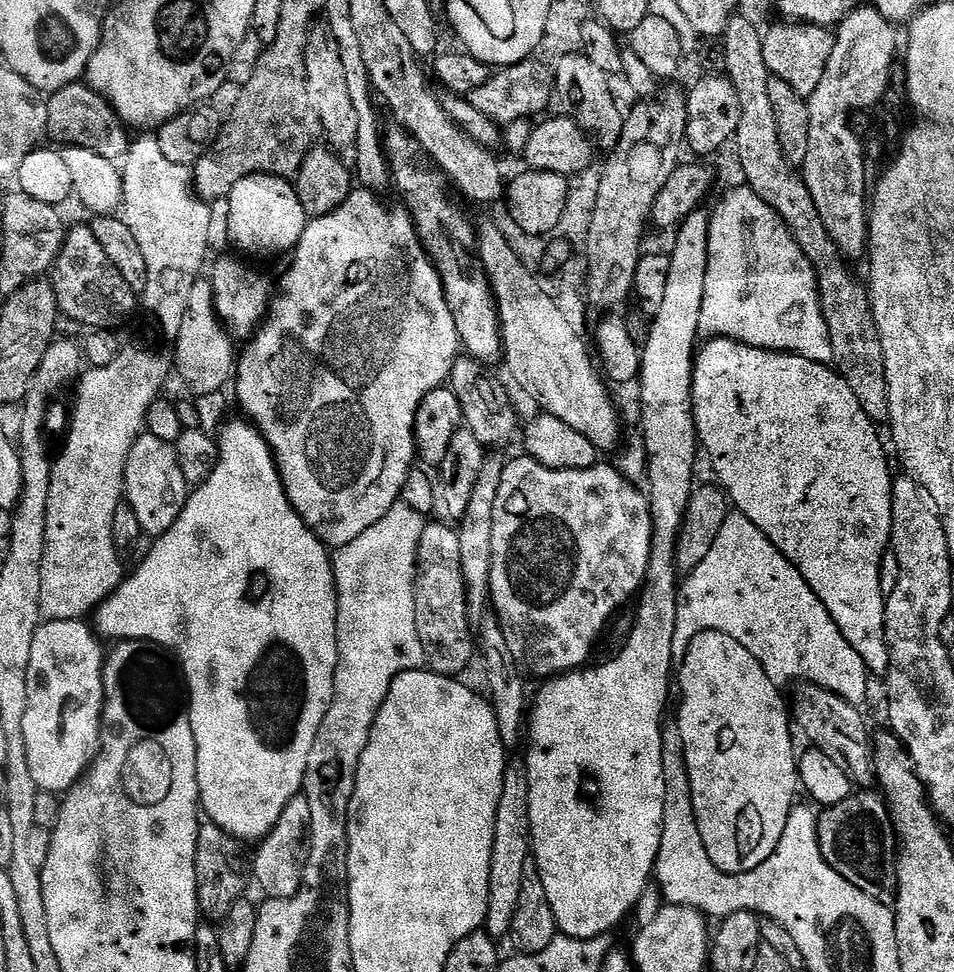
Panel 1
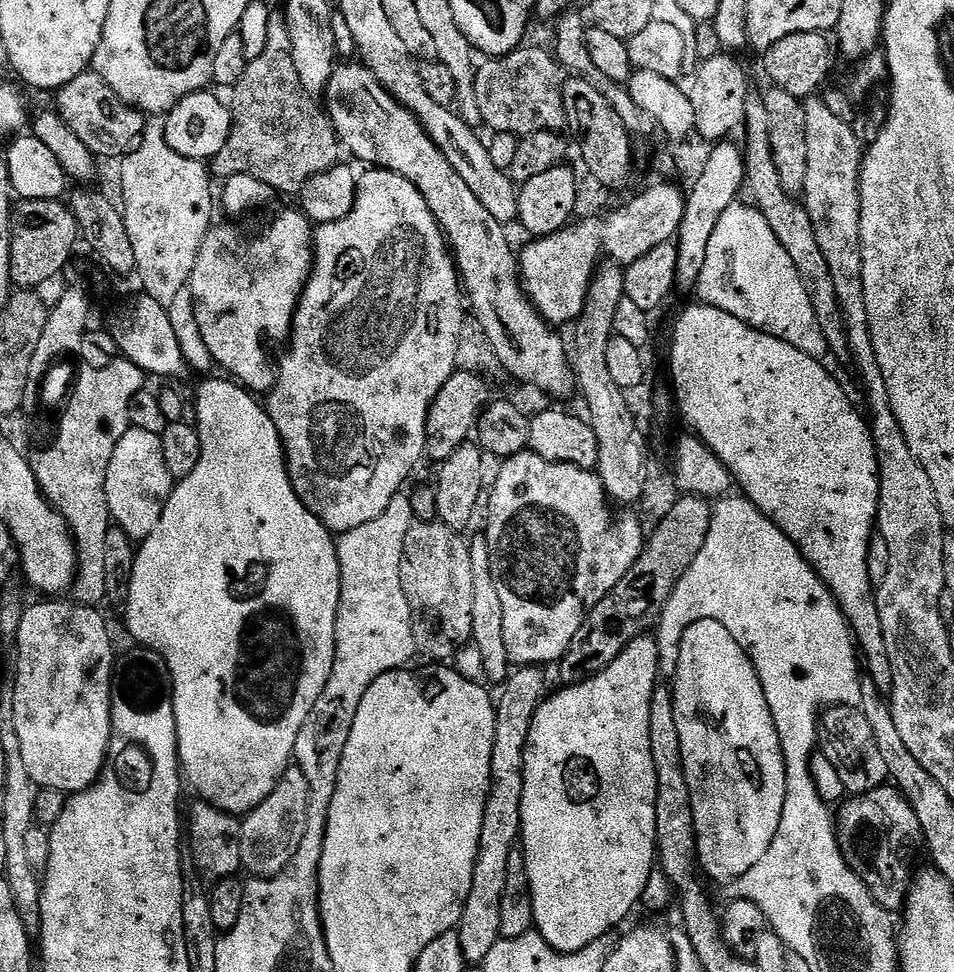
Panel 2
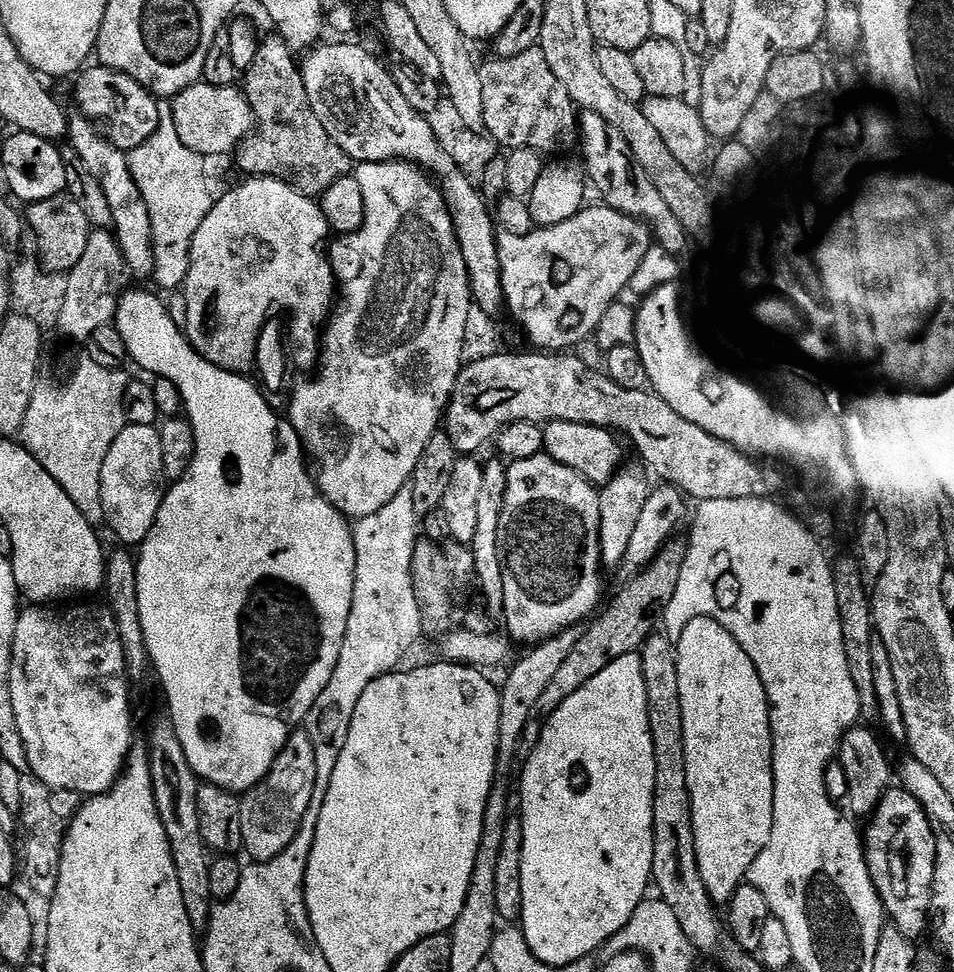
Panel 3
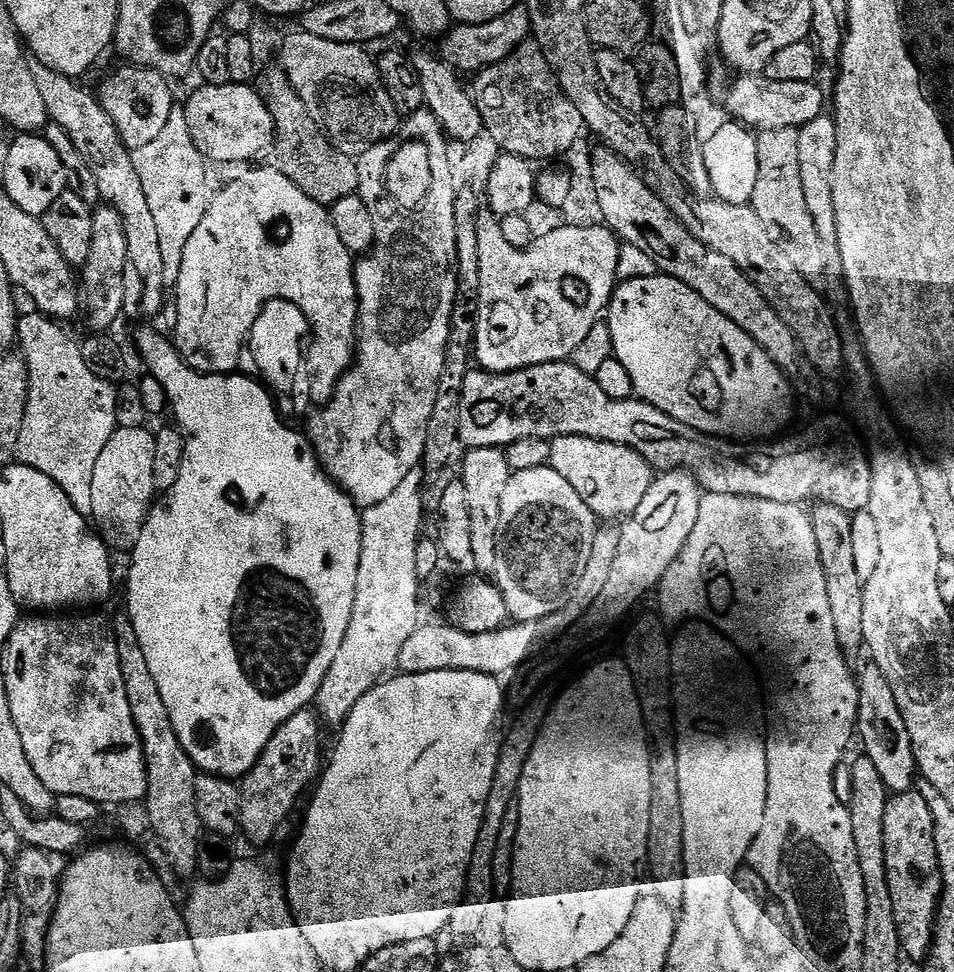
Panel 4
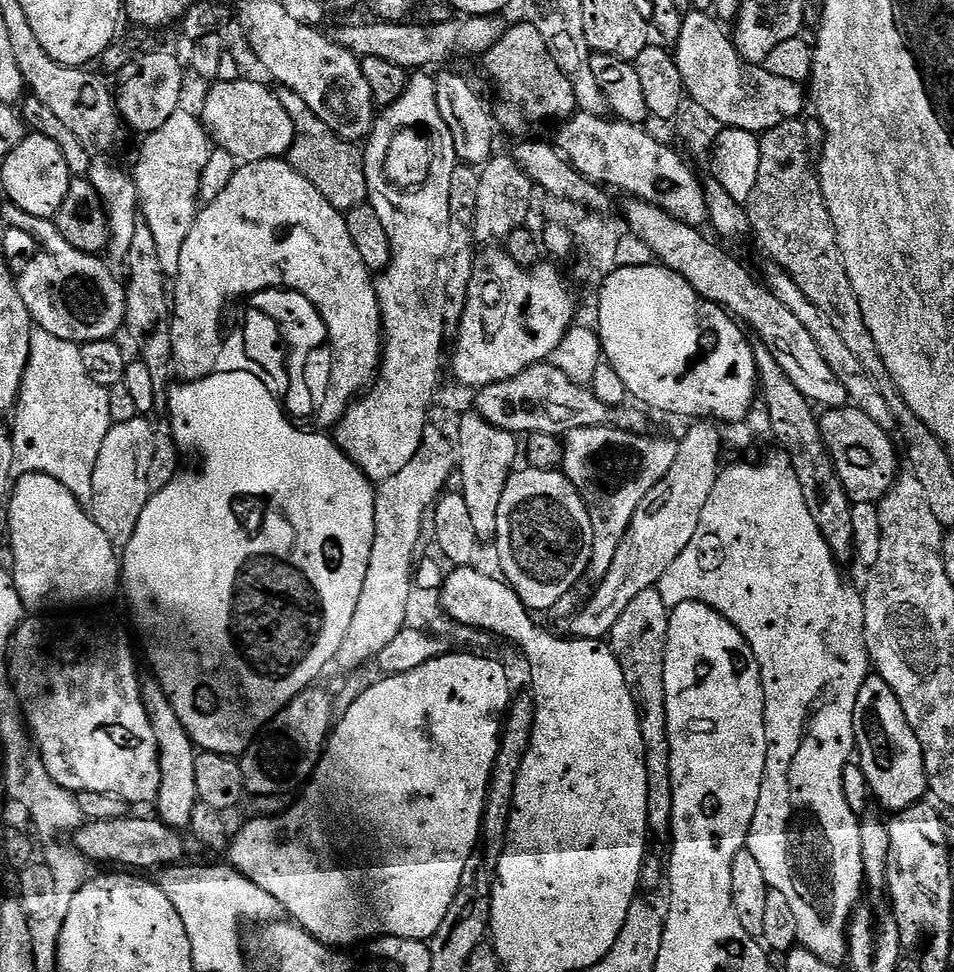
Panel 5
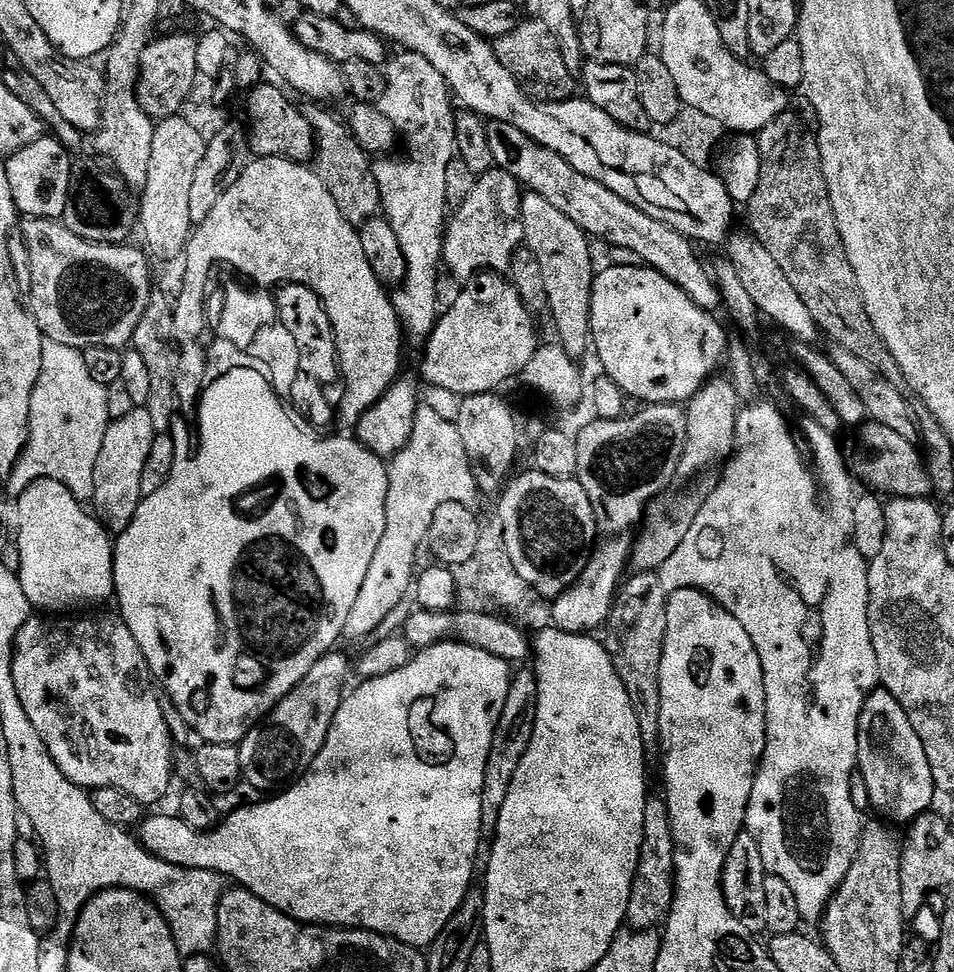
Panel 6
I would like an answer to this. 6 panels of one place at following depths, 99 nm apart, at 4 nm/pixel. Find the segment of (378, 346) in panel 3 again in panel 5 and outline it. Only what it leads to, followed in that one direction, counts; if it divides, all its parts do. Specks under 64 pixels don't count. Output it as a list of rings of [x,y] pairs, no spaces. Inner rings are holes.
[[[424,70],[417,71],[409,75],[408,82],[405,84],[398,102],[394,102],[389,108],[383,109],[375,117],[372,130],[366,137],[366,143],[362,148],[364,158],[364,173],[366,174],[366,186],[368,187],[367,203],[372,205],[374,214],[378,214],[378,219],[382,221],[382,226],[386,230],[386,238],[390,242],[390,262],[384,267],[384,271],[375,277],[374,287],[376,290],[376,300],[380,304],[380,327],[382,329],[382,355],[380,367],[374,377],[374,383],[344,411],[344,416],[334,429],[334,439],[336,445],[346,453],[353,462],[366,474],[366,478],[373,482],[379,482],[386,478],[394,478],[414,454],[418,454],[418,446],[422,442],[424,432],[430,427],[429,409],[432,408],[436,399],[436,387],[440,384],[440,355],[444,352],[444,342],[446,335],[443,324],[443,307],[446,303],[446,246],[449,245],[449,235],[454,230],[452,224],[452,179],[456,176],[458,161],[454,150],[454,138],[450,138],[450,130],[446,122],[442,122],[442,114],[438,110],[438,98],[434,98],[435,79]]]

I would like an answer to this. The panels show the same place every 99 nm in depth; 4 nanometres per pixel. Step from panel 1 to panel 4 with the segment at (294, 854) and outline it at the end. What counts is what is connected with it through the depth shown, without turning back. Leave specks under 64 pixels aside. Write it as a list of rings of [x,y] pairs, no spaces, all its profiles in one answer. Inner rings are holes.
[[[305,710],[294,714],[294,718],[278,726],[266,750],[262,750],[256,765],[242,777],[240,826],[243,835],[248,835],[254,843],[270,843],[275,838],[276,831],[287,822],[288,815],[295,810],[300,795],[304,791],[307,793],[313,787],[322,768],[320,728],[322,729],[322,724],[315,711]]]

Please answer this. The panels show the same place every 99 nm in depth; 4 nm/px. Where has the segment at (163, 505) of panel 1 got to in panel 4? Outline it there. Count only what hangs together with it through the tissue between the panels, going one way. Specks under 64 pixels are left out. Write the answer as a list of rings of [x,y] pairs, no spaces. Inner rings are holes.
[[[117,427],[110,442],[106,442],[106,450],[98,457],[98,466],[94,466],[94,502],[90,520],[100,539],[117,553],[128,554],[136,547],[158,496],[154,482],[156,437],[148,431],[147,427]]]

